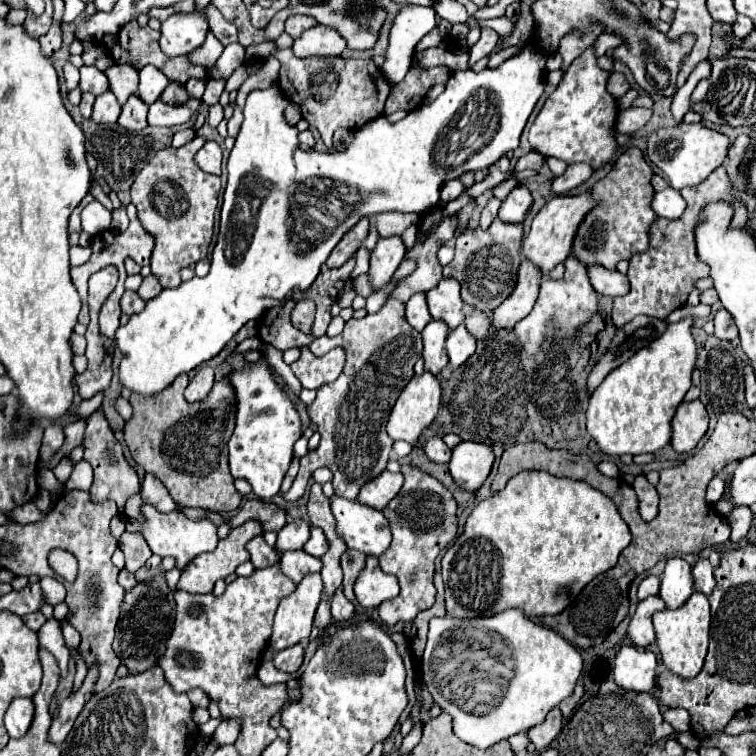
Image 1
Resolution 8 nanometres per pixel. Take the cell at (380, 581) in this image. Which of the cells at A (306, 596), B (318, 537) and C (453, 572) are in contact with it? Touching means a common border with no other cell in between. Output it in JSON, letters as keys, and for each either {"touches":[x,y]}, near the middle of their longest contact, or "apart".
{"A":"apart","B":"apart","C":"apart"}

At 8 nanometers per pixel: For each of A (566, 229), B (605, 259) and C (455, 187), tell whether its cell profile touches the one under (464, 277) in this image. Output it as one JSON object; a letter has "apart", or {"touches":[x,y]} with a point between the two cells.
{"A":{"touches":[521,246]},"B":"apart","C":"apart"}

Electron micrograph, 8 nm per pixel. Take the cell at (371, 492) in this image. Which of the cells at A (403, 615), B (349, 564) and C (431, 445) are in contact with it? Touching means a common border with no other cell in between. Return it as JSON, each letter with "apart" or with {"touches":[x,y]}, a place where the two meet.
{"A":{"touches":[397,492]},"B":"apart","C":"apart"}

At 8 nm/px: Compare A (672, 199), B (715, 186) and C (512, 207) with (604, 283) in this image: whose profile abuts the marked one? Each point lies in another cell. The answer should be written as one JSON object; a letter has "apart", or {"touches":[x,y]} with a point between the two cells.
{"A":"apart","B":{"touches":[629,287]},"C":"apart"}

